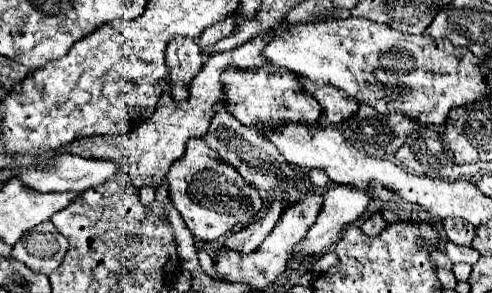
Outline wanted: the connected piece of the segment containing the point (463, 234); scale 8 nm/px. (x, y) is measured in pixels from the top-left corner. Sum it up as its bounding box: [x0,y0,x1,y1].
[444,219,476,245]

